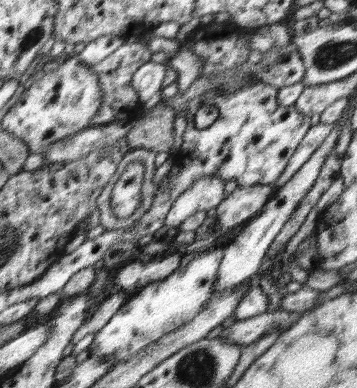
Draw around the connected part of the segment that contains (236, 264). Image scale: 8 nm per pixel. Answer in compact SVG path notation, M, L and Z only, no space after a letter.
M339 122L333 123L333 129L330 134L322 141L322 144L312 153L312 156L296 171L288 182L283 184L281 189L278 189L271 199L265 204L265 208L257 214L248 225L232 242L229 242L225 247L224 259L221 261L221 266L218 267L217 281L214 284L213 294L218 294L226 288L236 288L244 283L249 283L253 275L257 275L259 268L266 257L270 246L274 243L276 236L285 226L290 214L294 213L299 202L308 194L308 191L314 186L322 165L328 155L334 151L334 146L340 136Z

